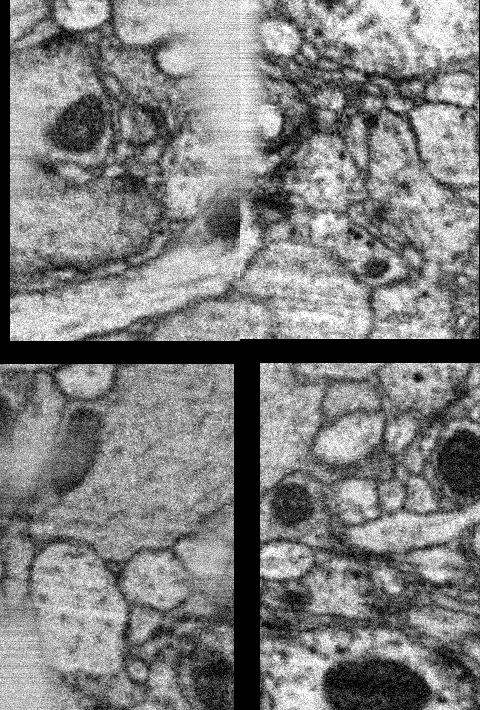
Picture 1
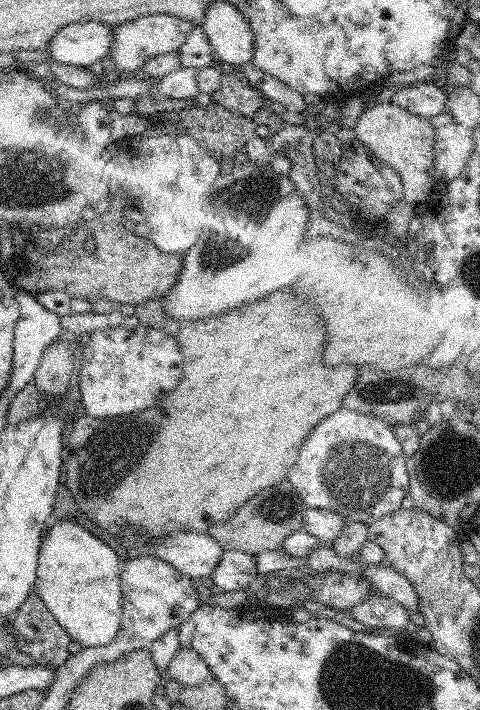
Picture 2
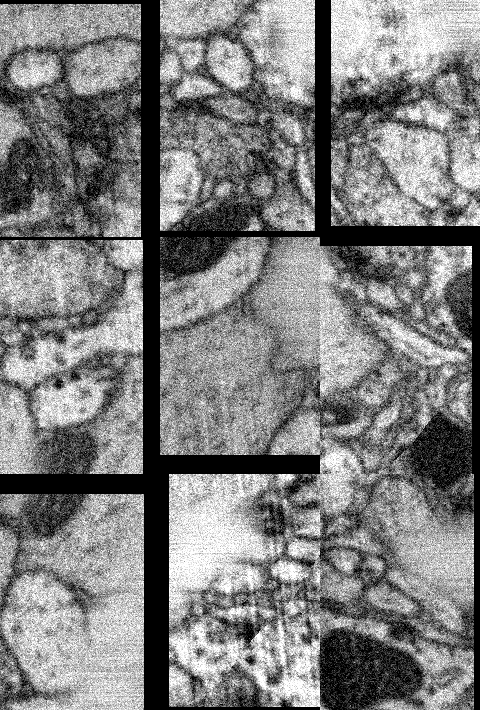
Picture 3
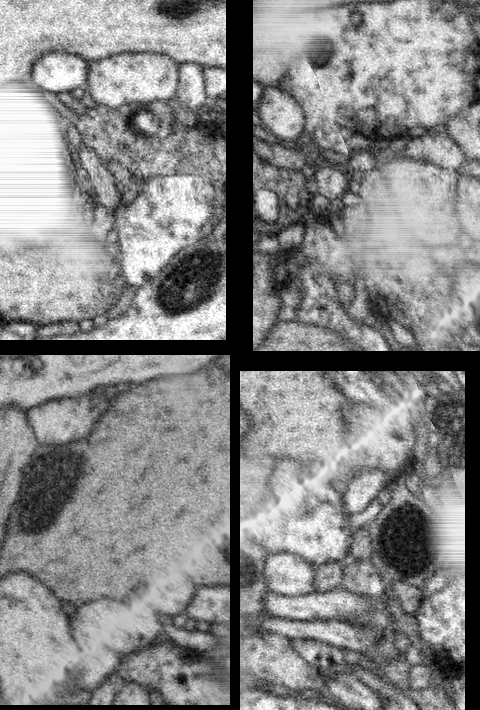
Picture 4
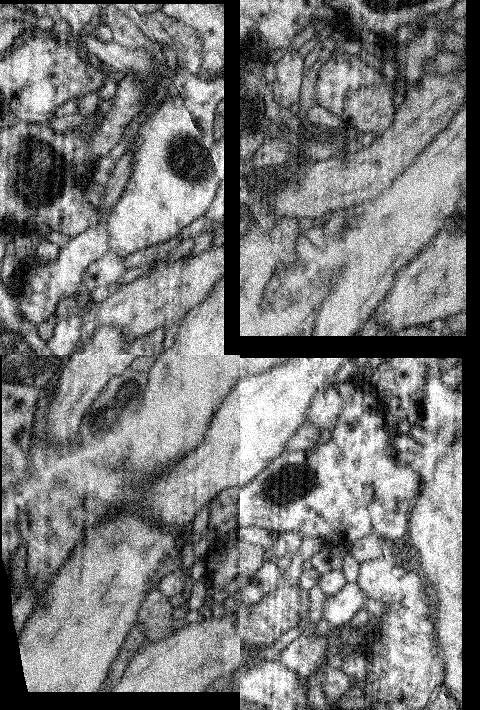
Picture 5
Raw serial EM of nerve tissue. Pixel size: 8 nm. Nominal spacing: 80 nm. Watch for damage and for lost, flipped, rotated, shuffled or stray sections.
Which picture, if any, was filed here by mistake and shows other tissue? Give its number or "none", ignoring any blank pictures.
5

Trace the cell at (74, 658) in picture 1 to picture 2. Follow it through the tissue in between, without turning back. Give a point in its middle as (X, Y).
(79, 579)

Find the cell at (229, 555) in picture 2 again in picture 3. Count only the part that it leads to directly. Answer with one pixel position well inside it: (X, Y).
(237, 576)

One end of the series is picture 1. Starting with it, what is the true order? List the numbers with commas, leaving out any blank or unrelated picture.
1, 4, 3, 2

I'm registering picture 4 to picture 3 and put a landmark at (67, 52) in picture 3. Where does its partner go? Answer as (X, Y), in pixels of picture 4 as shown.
(108, 60)

